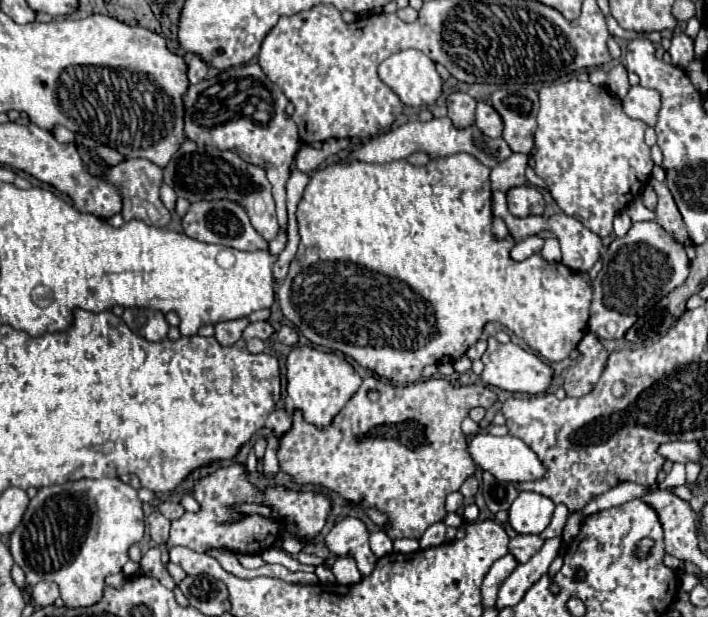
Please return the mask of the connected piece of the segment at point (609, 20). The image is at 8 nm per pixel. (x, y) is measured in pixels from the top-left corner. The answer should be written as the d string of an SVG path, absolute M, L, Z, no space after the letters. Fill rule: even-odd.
M611 15L606 16L605 20L611 36L627 39L628 41L631 40L632 34L621 28Z

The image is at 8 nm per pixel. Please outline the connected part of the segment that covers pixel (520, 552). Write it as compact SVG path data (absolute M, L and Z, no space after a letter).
M514 536L510 540L510 554L516 556L518 562L528 562L540 548L542 548L544 540L540 536Z

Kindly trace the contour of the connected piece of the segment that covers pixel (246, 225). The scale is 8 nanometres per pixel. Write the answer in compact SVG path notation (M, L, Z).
M212 200L212 202L198 202L192 204L188 214L182 218L182 226L186 236L196 238L200 242L210 244L222 244L238 250L254 250L254 248L266 248L268 242L252 228L246 210L240 204L228 202L228 200Z

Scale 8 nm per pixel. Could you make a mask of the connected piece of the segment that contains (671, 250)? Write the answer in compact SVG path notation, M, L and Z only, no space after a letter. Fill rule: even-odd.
M656 220L632 222L630 230L622 238L616 238L606 250L604 266L596 278L596 290L594 290L594 300L592 300L592 308L590 308L588 330L592 334L596 334L598 338L608 338L608 340L622 338L624 332L630 328L630 324L634 324L638 318L636 308L648 306L650 298L662 298L662 296L670 294L672 290L676 290L678 286L682 286L688 278L688 272L690 272L690 260L686 258L684 246L680 242L676 242L676 238L670 232L666 232Z

